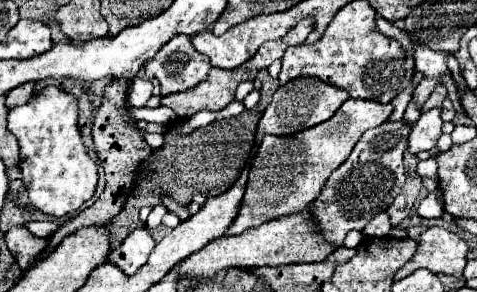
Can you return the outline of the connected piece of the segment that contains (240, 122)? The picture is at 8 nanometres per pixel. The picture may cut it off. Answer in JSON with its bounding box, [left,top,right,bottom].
[110,70,280,250]

